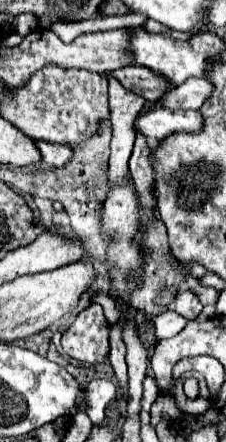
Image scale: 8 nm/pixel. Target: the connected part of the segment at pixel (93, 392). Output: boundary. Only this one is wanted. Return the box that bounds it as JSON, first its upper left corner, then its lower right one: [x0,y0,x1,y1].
[80,379,116,426]

